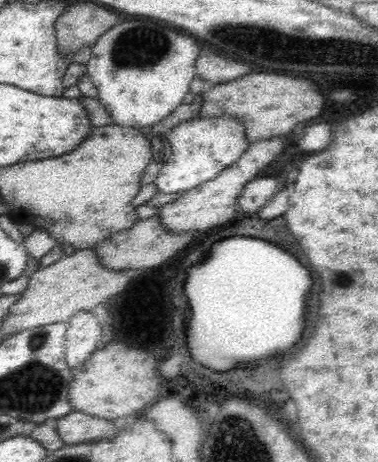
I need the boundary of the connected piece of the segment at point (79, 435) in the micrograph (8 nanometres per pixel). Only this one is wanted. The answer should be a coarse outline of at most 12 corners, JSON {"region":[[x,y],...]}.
{"region":[[72,410],[55,431],[65,446],[108,438],[110,420]]}

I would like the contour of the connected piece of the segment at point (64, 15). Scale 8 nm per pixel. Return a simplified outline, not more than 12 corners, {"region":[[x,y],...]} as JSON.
{"region":[[70,3],[53,24],[57,53],[93,47],[126,18]]}

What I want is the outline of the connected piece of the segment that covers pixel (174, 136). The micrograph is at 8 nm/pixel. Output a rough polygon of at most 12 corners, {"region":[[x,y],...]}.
{"region":[[193,118],[166,132],[157,192],[214,180],[250,146],[242,123]]}

